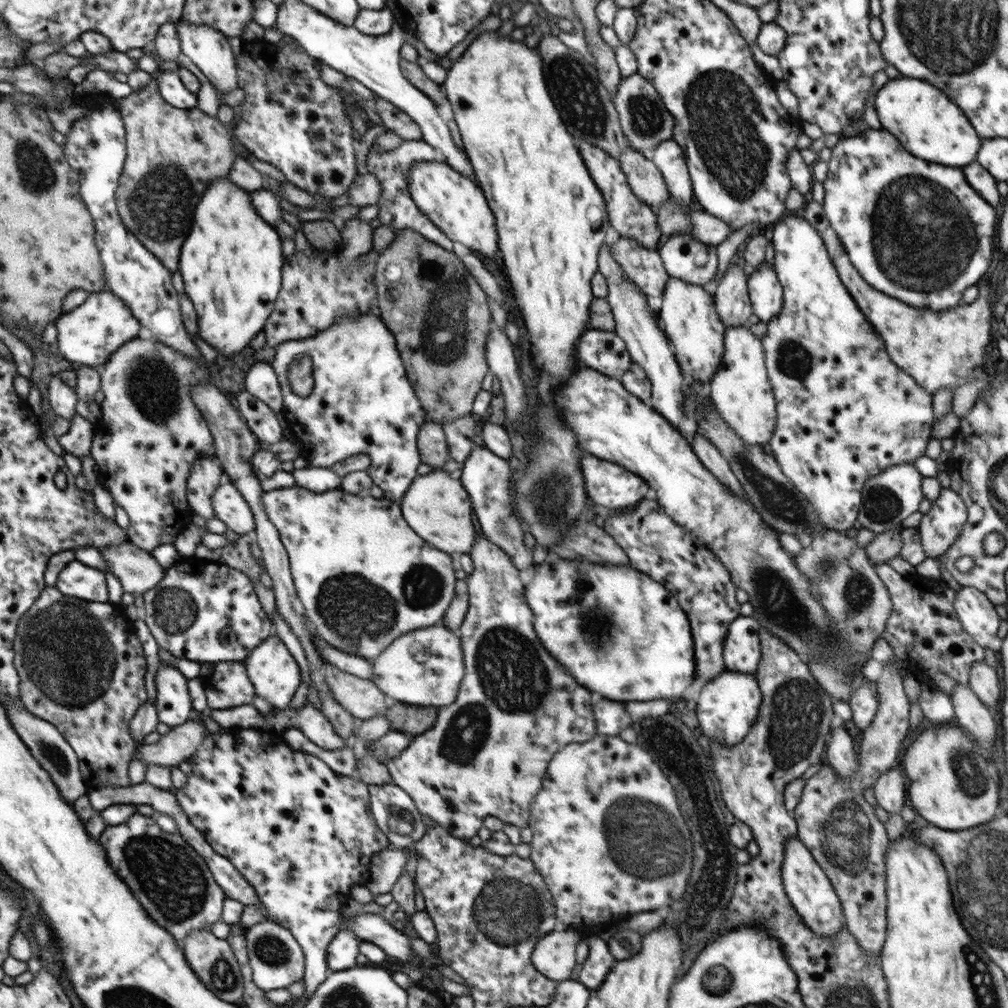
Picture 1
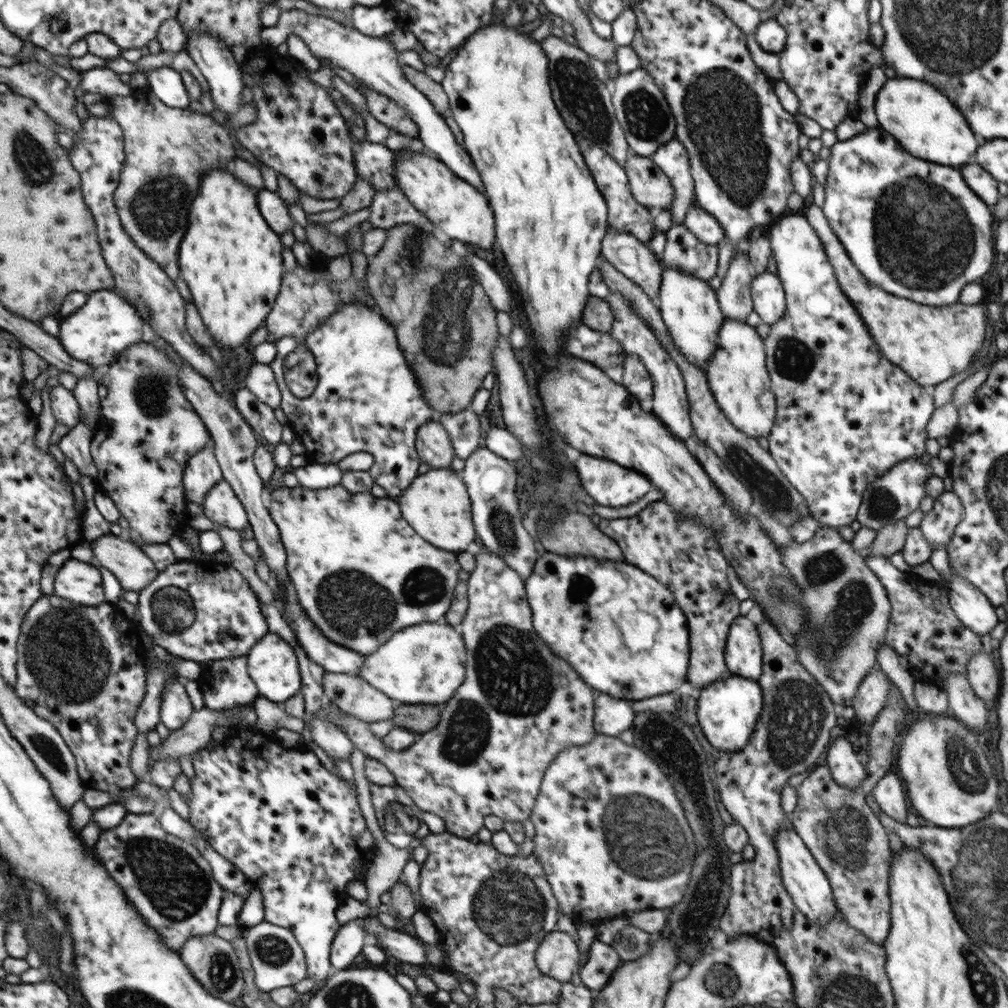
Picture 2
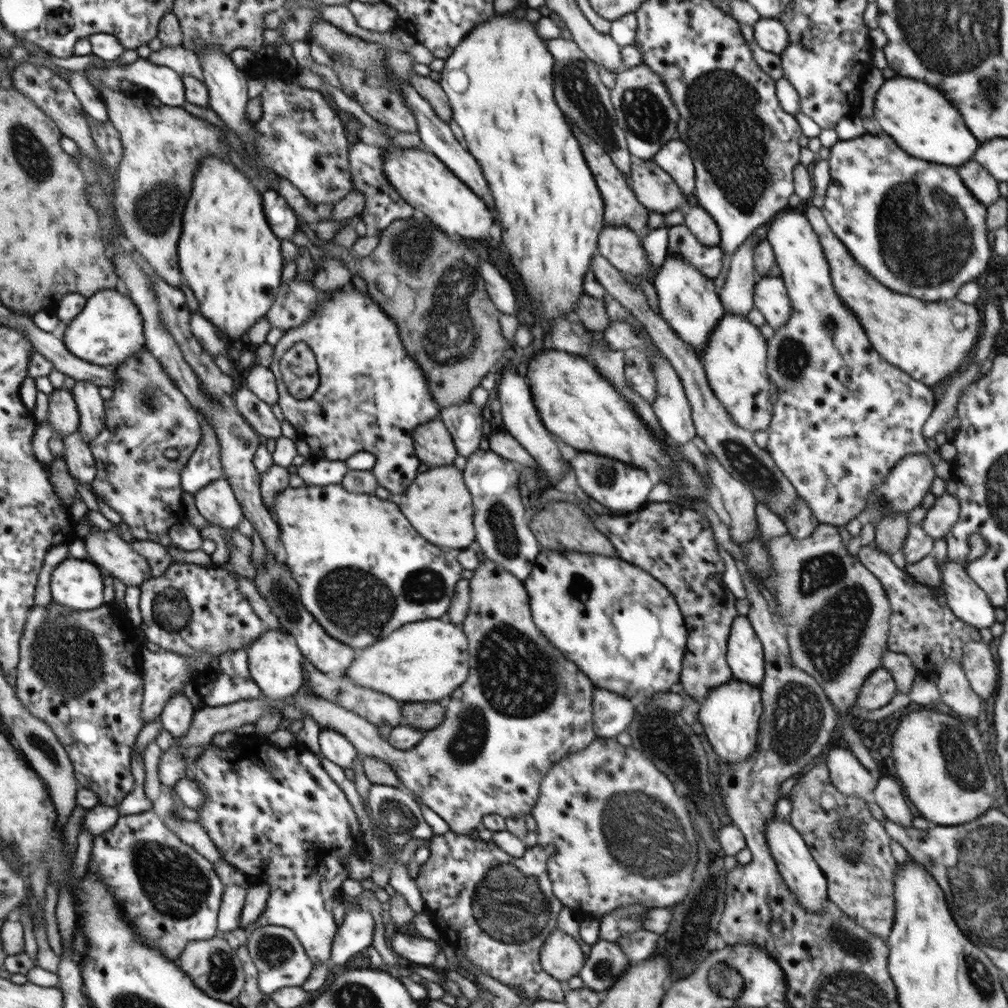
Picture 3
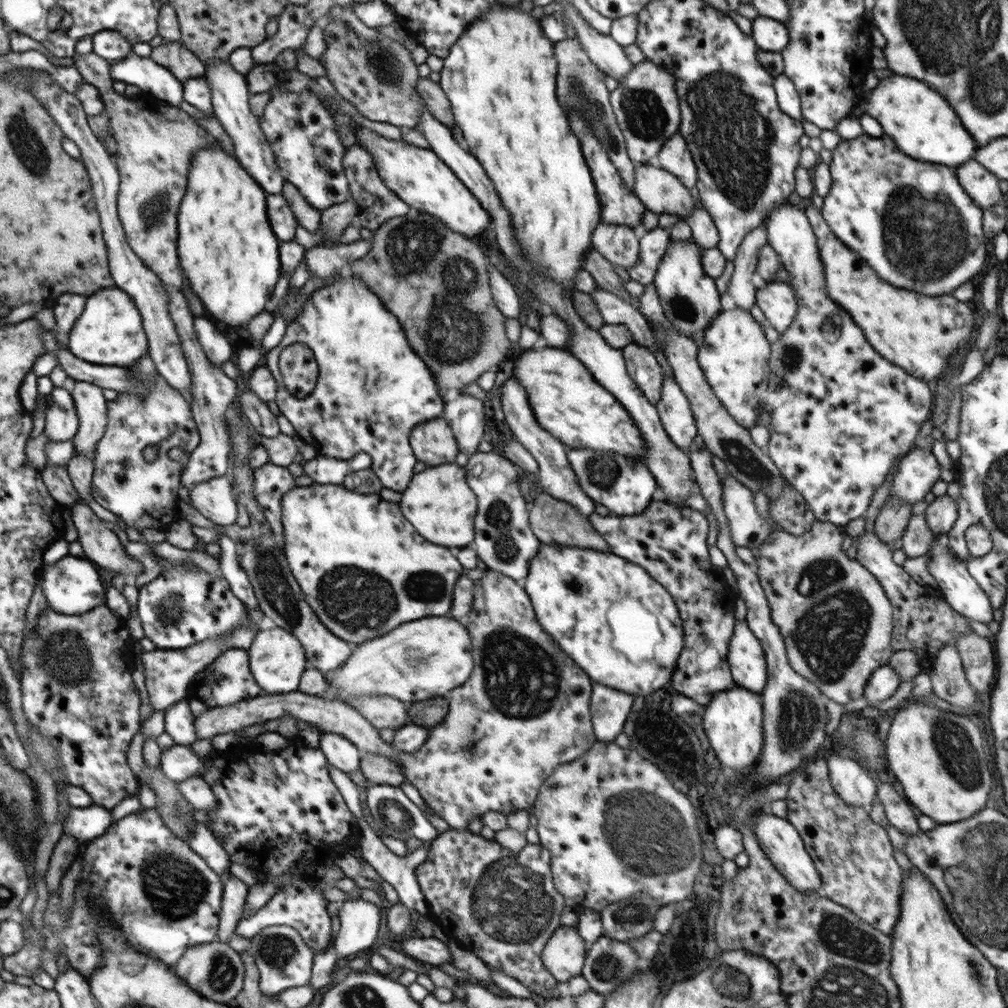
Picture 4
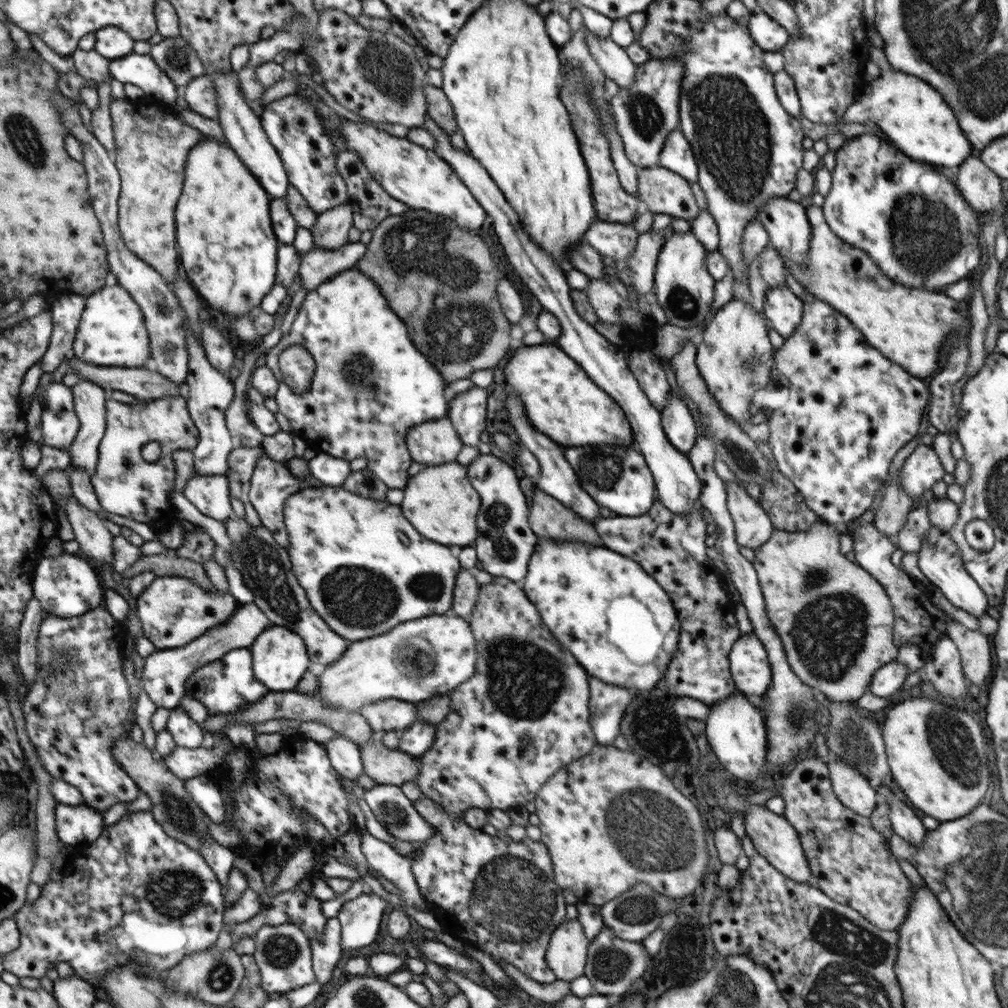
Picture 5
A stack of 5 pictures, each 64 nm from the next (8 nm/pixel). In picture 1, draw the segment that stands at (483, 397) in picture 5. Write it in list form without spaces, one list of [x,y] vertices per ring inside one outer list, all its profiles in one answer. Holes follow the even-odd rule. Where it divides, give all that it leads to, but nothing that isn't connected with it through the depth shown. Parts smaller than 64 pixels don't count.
[[[473,414],[441,424],[448,442],[450,459],[458,463],[464,463],[468,459],[470,452],[476,447],[474,438],[479,434],[480,424],[481,420]]]

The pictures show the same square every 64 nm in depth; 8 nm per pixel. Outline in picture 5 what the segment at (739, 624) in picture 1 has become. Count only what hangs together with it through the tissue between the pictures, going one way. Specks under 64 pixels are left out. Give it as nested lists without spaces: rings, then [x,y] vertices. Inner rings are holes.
[[[740,632],[729,652],[729,665],[734,685],[744,696],[762,697],[772,685],[768,651],[754,633]]]

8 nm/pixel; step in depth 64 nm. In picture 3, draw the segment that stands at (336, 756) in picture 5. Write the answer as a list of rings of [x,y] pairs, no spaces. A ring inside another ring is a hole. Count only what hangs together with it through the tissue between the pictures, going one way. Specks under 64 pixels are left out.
[[[320,727],[318,740],[323,756],[338,764],[340,768],[353,768],[354,760],[360,753],[343,734]]]

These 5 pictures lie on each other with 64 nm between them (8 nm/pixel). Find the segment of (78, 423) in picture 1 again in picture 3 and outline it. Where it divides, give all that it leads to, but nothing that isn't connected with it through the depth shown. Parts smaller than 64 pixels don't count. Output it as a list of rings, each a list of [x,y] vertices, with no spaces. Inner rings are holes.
[[[79,430],[64,438],[63,442],[66,448],[64,457],[68,473],[78,484],[90,486],[97,469],[89,446],[85,444]]]

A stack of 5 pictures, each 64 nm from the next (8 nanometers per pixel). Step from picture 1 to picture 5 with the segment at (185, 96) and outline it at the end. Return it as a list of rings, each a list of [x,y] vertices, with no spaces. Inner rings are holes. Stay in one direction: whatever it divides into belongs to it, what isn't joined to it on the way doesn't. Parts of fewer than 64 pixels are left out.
[[[131,53],[110,61],[110,75],[122,84],[135,84],[148,94],[169,104],[176,103],[178,86],[158,68],[148,54]]]

